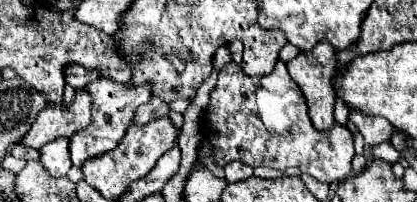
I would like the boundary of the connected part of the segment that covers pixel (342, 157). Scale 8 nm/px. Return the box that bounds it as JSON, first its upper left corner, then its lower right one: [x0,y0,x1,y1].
[205,60,355,184]

